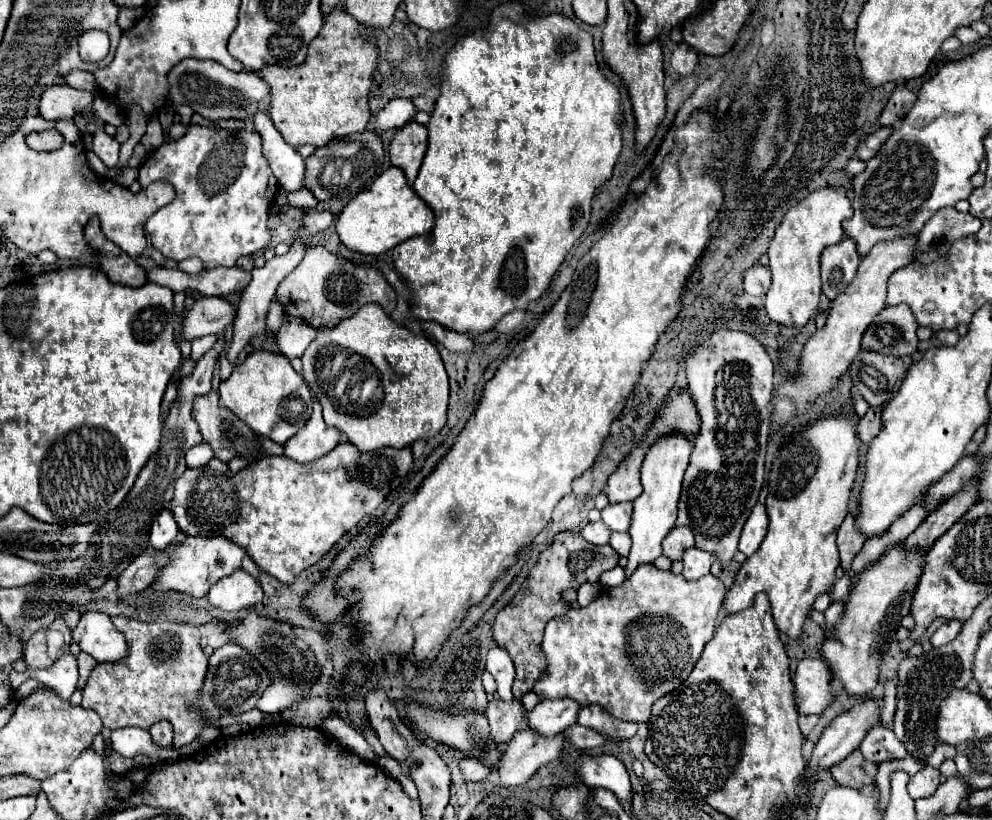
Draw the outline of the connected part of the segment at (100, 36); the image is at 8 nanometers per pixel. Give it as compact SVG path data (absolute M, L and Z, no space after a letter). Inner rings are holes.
M89 30L79 38L79 54L85 62L99 62L107 56L107 32Z

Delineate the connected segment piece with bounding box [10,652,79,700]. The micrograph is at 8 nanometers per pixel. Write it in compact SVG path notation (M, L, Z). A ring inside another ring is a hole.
M67 652L55 664L51 664L47 668L35 668L35 670L25 672L12 670L10 674L11 688L17 689L28 678L35 678L37 682L41 682L41 684L53 688L57 694L61 694L61 698L69 700L69 696L75 692L77 678L79 678L77 658L71 652Z

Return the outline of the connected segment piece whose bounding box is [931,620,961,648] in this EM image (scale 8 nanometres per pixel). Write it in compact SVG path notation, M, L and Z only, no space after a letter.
M951 620L951 622L943 624L943 626L931 636L931 646L933 646L933 648L939 648L939 646L951 642L951 640L959 634L959 630L961 630L961 622L957 622L957 620Z

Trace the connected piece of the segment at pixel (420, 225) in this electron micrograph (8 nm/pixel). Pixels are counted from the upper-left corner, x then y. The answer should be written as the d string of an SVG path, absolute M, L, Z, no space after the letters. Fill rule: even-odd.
M391 166L367 190L359 192L343 208L335 228L341 242L349 250L361 252L365 256L379 256L413 236L431 232L433 224L435 224L433 210L413 192L413 188L407 184L403 170Z

